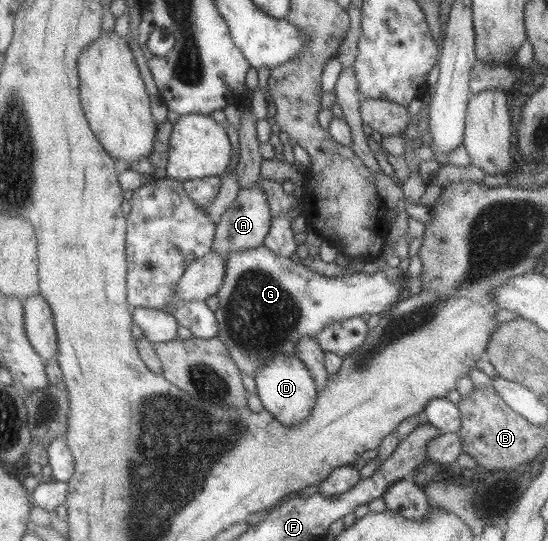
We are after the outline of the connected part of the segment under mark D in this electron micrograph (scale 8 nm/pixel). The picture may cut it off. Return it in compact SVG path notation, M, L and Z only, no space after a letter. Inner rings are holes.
M273 356L254 377L256 395L267 410L281 425L297 425L309 417L316 404L317 391L313 380L301 361L293 356Z

